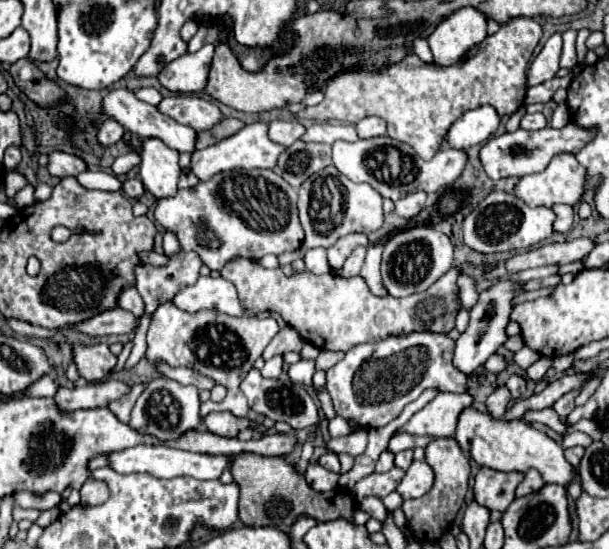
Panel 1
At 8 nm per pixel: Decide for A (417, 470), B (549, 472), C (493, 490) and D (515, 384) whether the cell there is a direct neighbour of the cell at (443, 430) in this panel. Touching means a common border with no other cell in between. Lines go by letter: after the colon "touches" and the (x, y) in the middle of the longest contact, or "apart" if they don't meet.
A: apart
B: touches (459, 417)
C: apart
D: apart

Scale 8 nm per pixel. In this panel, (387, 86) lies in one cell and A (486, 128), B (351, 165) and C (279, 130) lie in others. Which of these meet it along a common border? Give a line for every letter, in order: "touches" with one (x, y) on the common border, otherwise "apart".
A: touches (470, 110)
B: touches (413, 148)
C: touches (297, 119)

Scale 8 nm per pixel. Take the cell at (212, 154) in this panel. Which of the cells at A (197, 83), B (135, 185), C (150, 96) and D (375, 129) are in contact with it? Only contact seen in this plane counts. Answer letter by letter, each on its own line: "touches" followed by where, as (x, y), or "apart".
A: apart
B: apart
C: apart
D: apart

